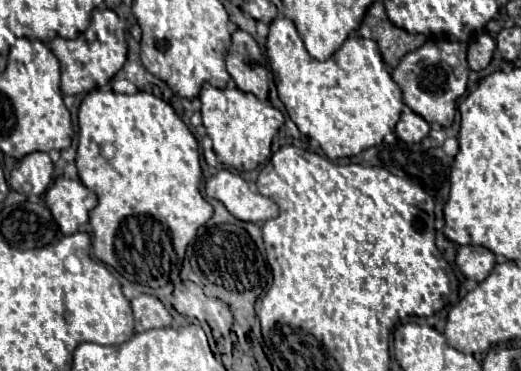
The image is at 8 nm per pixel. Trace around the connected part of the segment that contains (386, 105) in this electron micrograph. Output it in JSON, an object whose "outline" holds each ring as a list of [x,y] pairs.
{"outline":[[[286,17],[270,23],[266,41],[269,66],[272,67],[278,97],[300,133],[316,139],[328,159],[358,155],[378,145],[394,131],[402,113],[402,91],[384,67],[378,45],[372,39],[350,35],[344,45],[326,61],[308,55],[304,43]]]}

